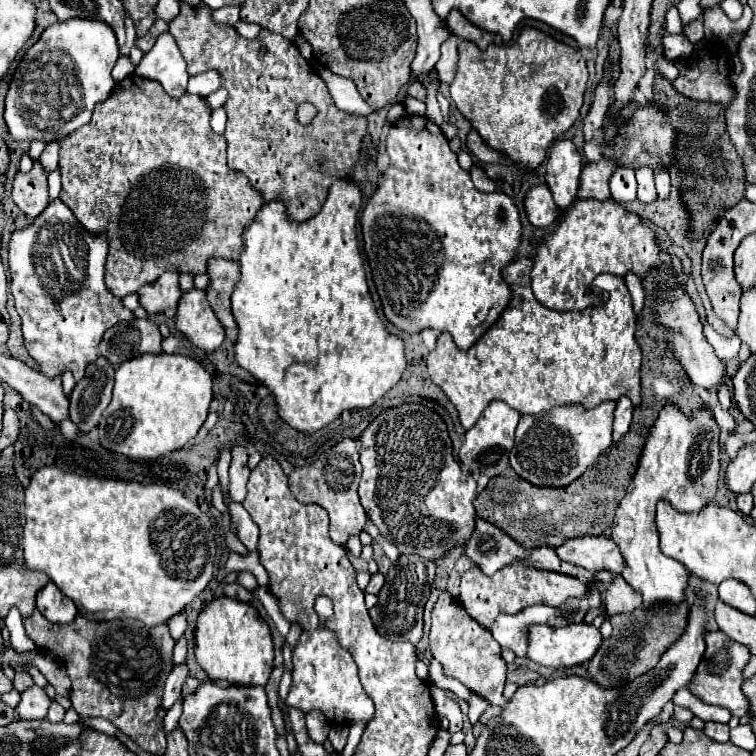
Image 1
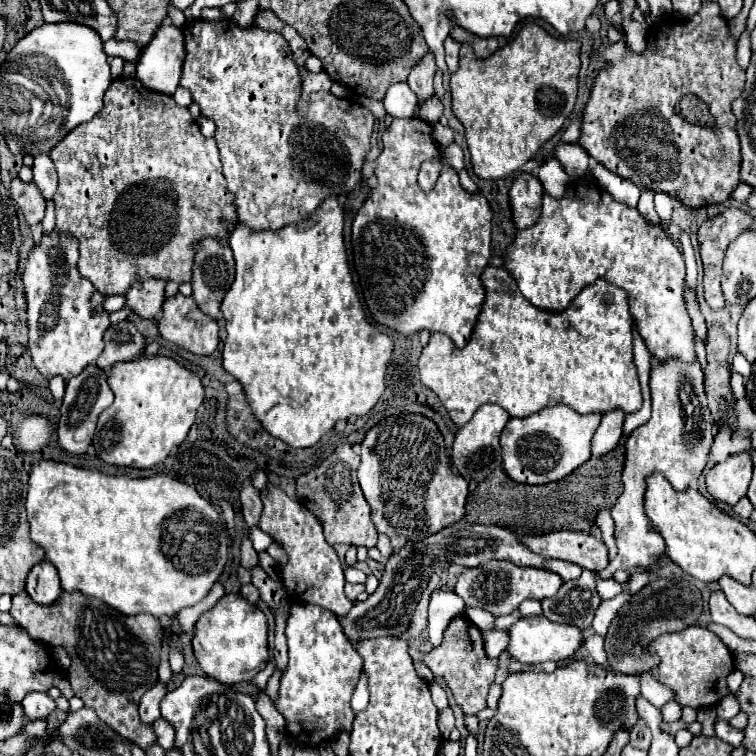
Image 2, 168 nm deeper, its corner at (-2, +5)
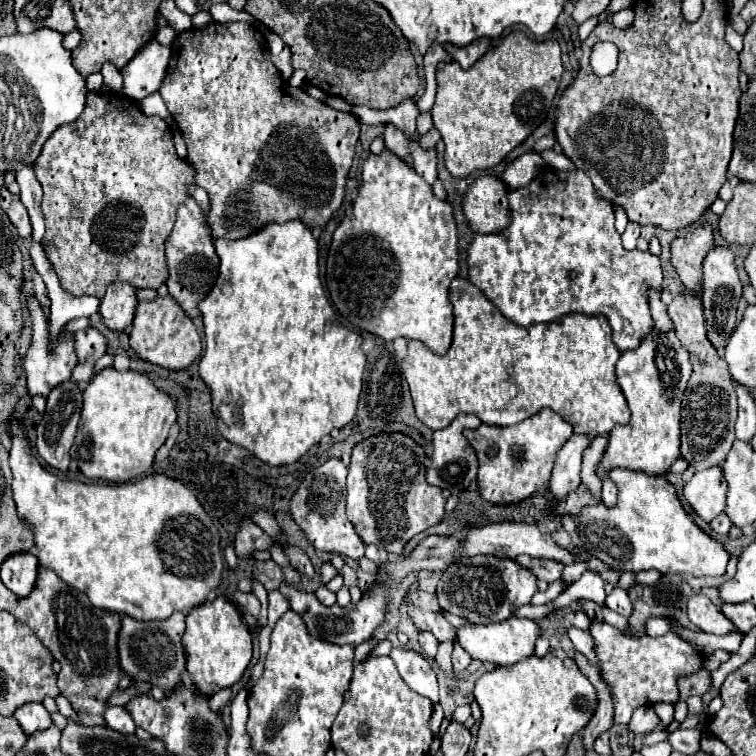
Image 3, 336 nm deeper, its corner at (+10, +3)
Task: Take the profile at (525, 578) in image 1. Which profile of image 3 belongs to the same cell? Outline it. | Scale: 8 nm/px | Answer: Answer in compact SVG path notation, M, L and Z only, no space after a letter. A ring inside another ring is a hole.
M472 556L460 558L444 570L436 594L442 610L462 616L472 624L492 624L510 618L516 608L530 604L532 596L538 592L536 582L536 576L530 570L518 566L514 560L502 560L496 556Z

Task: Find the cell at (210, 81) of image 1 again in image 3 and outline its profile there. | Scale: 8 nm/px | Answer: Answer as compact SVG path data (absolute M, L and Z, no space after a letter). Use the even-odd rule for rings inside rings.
M152 94L152 96L144 98L144 100L140 100L138 104L140 104L142 112L146 112L146 114L162 114L162 118L169 123L169 128L172 132L174 132L174 128L178 128L177 124L173 125L175 121L170 116L170 112L168 112L168 108L166 108L166 104L164 104L164 100L162 100L160 94Z

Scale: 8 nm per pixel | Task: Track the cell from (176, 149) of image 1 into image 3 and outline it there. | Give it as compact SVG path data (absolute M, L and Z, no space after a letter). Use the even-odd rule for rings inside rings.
M90 92L88 94L88 106L84 108L84 114L76 122L72 122L72 124L60 126L60 130L56 130L56 134L52 134L52 138L48 138L48 142L44 144L44 150L40 152L40 156L34 162L34 170L36 170L36 176L38 176L40 184L42 184L42 188L44 188L42 212L44 212L44 218L46 218L46 234L42 238L42 246L44 246L46 258L52 264L52 270L60 278L60 286L66 292L70 292L72 296L92 294L92 296L102 298L106 288L112 282L118 282L118 280L120 282L130 282L136 288L160 288L166 282L166 278L168 278L168 264L166 264L166 254L164 254L164 240L172 232L178 206L184 204L190 198L188 186L194 184L196 170L194 170L194 166L190 166L190 162L186 158L180 158L176 154L172 132L170 132L168 124L160 116L146 116L140 110L138 102L128 98L128 96Z

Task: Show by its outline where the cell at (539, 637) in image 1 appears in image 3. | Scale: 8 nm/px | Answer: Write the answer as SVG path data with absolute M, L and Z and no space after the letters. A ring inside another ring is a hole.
M508 618L498 624L486 624L486 626L466 626L456 630L456 640L462 644L462 648L474 658L482 662L494 662L498 666L512 666L520 660L526 660L534 654L534 646L538 636L542 634L540 626L534 620L528 618Z

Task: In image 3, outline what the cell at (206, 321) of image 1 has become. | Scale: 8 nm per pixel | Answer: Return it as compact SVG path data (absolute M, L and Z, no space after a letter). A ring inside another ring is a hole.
M170 296L156 298L152 302L140 302L136 308L134 328L130 332L130 346L142 360L150 360L164 368L182 370L188 368L202 352L202 340L194 322L184 314L176 300Z

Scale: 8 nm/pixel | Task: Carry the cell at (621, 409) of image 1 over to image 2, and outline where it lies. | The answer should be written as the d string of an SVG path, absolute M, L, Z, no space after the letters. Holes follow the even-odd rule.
M608 412L602 416L602 422L592 438L592 456L604 456L612 448L616 448L618 438L622 434L624 412Z

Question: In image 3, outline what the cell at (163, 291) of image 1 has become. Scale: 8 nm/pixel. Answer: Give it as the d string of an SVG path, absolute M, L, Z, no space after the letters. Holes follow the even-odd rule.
M116 282L116 284L108 286L108 290L100 302L100 314L108 328L130 332L134 312L138 306L136 292L138 290L128 282Z

